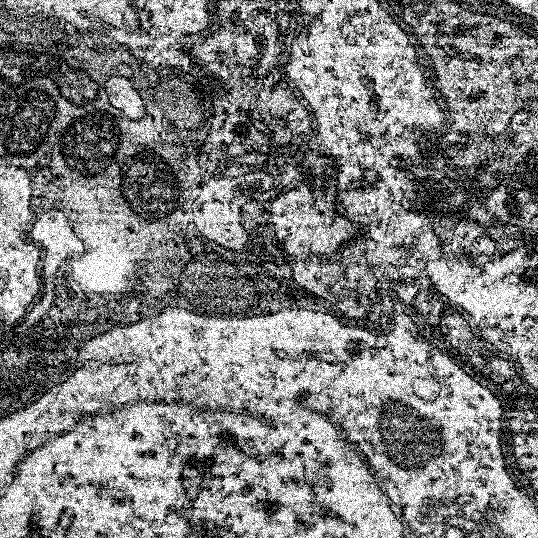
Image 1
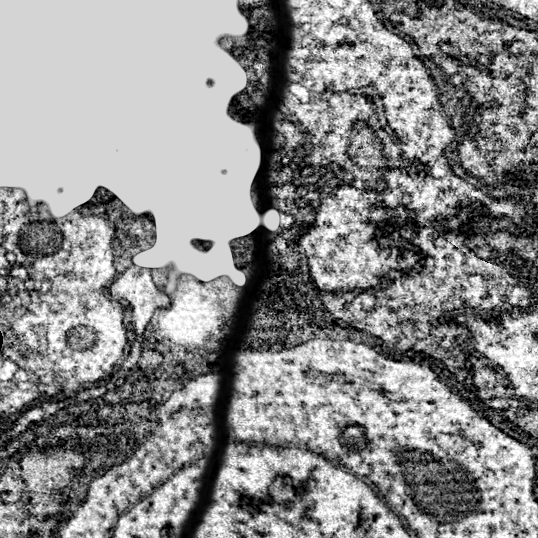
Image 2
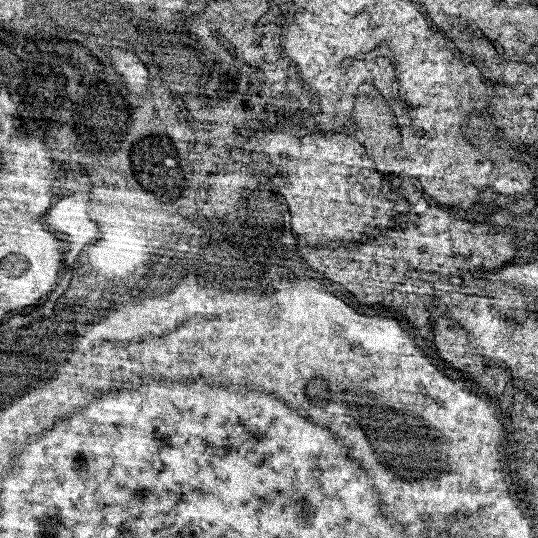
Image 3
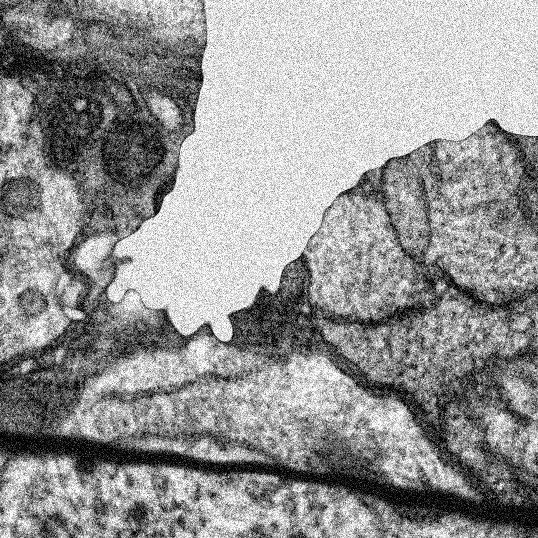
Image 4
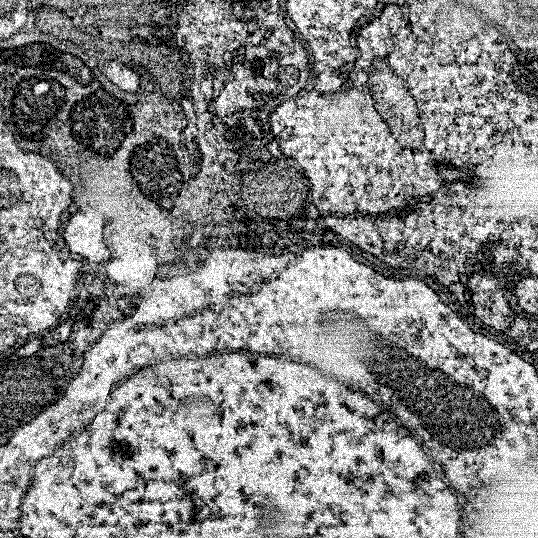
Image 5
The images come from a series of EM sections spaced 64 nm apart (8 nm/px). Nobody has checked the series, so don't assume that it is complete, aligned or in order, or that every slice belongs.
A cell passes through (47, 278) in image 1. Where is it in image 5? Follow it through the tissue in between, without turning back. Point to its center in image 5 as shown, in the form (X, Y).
(83, 233)

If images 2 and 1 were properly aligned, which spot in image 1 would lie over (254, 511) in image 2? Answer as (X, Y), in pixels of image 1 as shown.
(200, 470)

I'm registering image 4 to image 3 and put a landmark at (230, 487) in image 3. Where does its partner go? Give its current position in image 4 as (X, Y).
(228, 517)

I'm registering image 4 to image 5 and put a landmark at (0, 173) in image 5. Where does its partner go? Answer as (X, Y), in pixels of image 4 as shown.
(25, 183)

